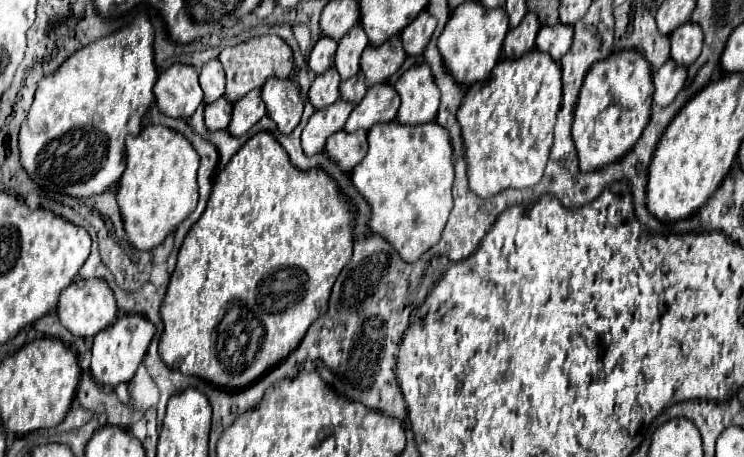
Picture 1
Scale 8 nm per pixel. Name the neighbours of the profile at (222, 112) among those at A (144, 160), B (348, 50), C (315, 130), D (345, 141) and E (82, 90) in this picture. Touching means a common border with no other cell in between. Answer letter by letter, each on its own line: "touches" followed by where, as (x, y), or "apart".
A: apart
B: apart
C: apart
D: apart
E: apart

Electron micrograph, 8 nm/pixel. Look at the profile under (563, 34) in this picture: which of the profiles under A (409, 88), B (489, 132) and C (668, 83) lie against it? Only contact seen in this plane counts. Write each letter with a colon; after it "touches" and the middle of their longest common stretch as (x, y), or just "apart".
A: apart
B: touches (547, 53)
C: apart

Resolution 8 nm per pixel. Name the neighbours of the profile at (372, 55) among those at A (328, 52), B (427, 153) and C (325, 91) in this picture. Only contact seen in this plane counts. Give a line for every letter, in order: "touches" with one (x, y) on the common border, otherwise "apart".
A: apart
B: apart
C: apart

